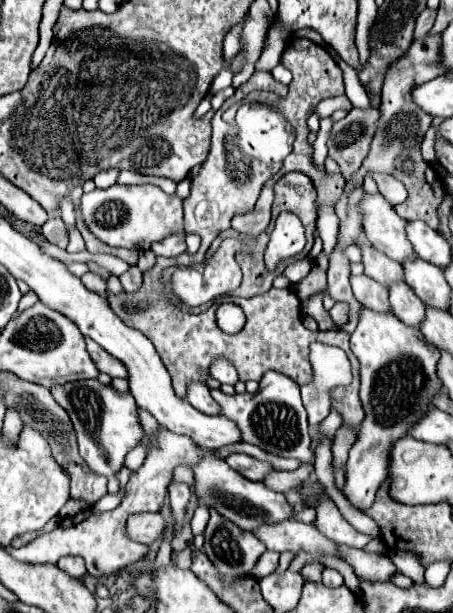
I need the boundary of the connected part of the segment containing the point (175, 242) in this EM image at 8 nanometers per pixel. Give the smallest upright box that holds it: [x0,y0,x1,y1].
[153,236,187,258]

